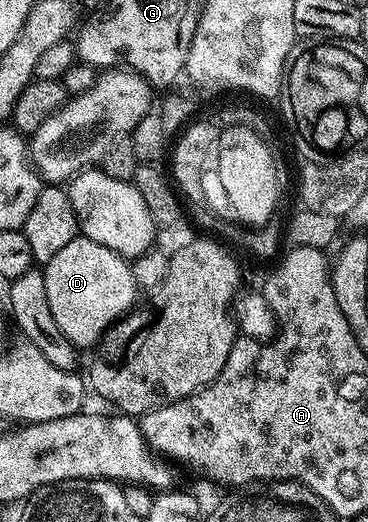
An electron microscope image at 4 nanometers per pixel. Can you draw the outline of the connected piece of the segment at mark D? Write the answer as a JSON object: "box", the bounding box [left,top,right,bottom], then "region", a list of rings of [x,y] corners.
{"box":[43,237,138,349],"region":[[[78,237],[70,241],[48,263],[43,264],[46,301],[50,301],[50,313],[58,321],[58,329],[77,349],[95,348],[104,332],[113,323],[133,310],[138,288],[129,260],[123,255],[98,245],[98,241]]]}

